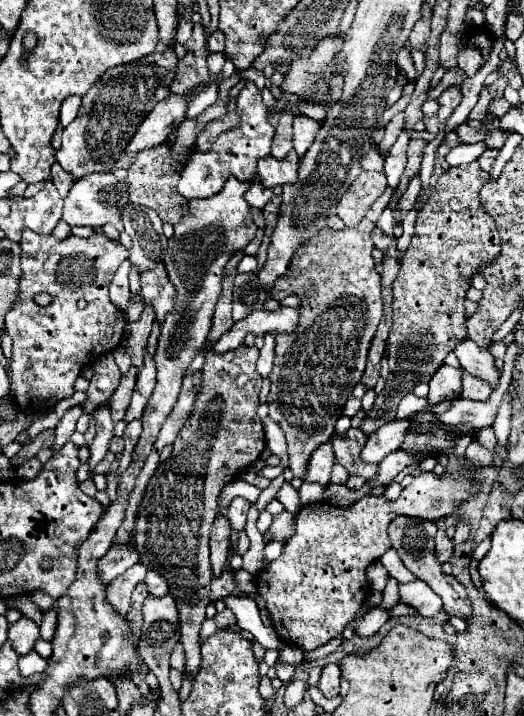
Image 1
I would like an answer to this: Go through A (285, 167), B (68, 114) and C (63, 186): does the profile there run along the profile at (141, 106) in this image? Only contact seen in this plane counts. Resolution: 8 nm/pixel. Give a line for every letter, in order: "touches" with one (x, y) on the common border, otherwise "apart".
A: apart
B: touches (76, 115)
C: touches (66, 170)

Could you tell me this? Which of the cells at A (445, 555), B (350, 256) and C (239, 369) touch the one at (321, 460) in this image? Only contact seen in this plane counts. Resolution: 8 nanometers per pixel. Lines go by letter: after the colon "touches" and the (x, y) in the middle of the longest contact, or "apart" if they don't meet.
A: apart
B: touches (310, 455)
C: apart

